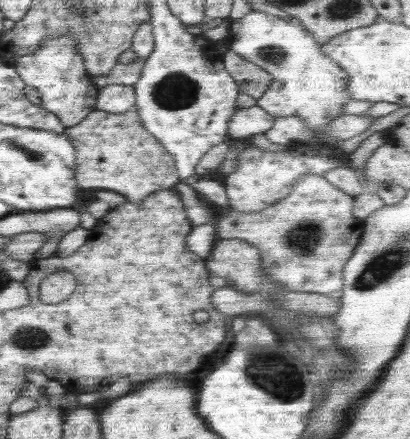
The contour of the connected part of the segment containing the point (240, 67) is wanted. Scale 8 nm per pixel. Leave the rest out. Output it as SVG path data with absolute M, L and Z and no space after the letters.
M229 49L226 54L223 54L223 65L234 78L239 92L246 93L256 100L270 88L274 80L272 74L260 68L256 63L234 54Z

